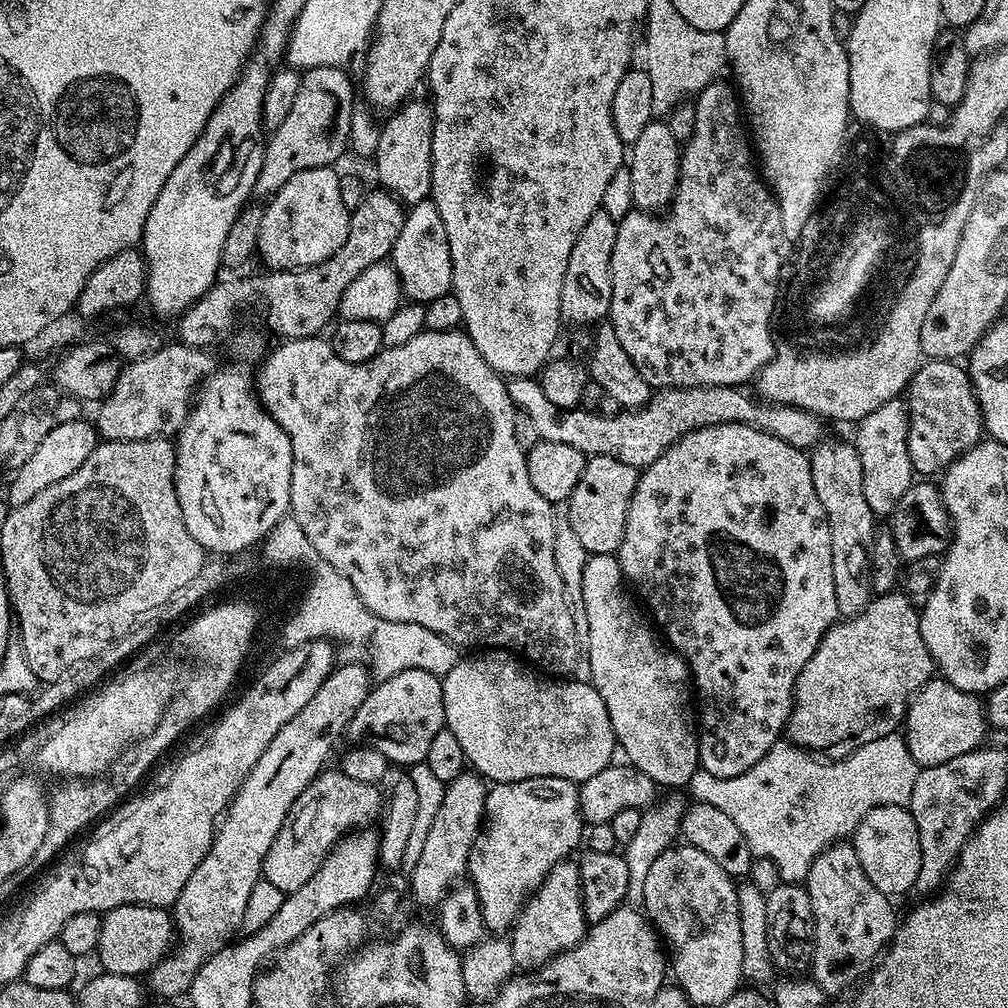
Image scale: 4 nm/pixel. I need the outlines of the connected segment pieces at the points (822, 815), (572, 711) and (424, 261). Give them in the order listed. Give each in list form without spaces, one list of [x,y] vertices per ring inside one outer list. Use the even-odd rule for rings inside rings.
[[[903,735],[883,736],[869,744],[860,744],[857,749],[857,752],[849,754],[848,760],[840,760],[837,764],[819,764],[808,757],[811,755],[807,751],[798,750],[795,744],[781,738],[772,747],[772,751],[754,762],[750,770],[734,778],[718,778],[698,770],[686,788],[688,792],[692,791],[693,801],[701,800],[710,806],[718,806],[718,810],[726,810],[738,830],[742,830],[742,838],[747,842],[753,857],[772,860],[773,866],[780,871],[781,881],[800,882],[807,877],[808,867],[816,855],[829,844],[855,832],[860,820],[870,809],[884,804],[904,806],[912,799],[915,784],[912,781],[914,758]]]
[[[480,650],[465,656],[465,660],[457,659],[454,670],[442,677],[444,723],[462,745],[465,761],[482,776],[496,784],[535,776],[572,780],[572,772],[601,772],[613,763],[612,755],[618,752],[616,735],[598,690],[591,683],[583,684],[573,678],[545,678],[507,650]]]
[[[424,198],[421,204],[407,209],[404,225],[390,253],[390,265],[409,301],[427,302],[449,295],[452,287],[450,246],[446,226],[442,226],[442,214],[438,214],[438,206],[434,206],[431,198]]]

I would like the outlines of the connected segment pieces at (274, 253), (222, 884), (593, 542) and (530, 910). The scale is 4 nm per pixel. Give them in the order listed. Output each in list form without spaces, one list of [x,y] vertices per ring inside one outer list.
[[[332,166],[302,170],[287,180],[267,201],[258,250],[268,256],[275,269],[313,268],[342,250],[348,237],[350,210],[342,202],[340,175]]]
[[[352,667],[356,668],[344,668],[341,672],[340,669],[333,670],[324,679],[322,686],[314,694],[314,698],[310,698],[310,702],[306,702],[306,706],[302,706],[302,710],[298,710],[298,714],[294,714],[294,718],[290,718],[290,722],[286,722],[286,726],[282,726],[278,734],[274,734],[270,746],[262,750],[262,758],[258,758],[254,770],[250,770],[250,774],[242,782],[240,789],[236,791],[235,798],[232,799],[232,803],[228,805],[219,821],[206,858],[198,862],[194,874],[190,874],[190,882],[182,886],[182,894],[178,894],[176,899],[174,932],[178,937],[178,943],[163,960],[159,960],[154,965],[150,973],[152,988],[158,995],[180,996],[183,992],[184,995],[191,993],[192,983],[198,972],[202,970],[204,963],[237,939],[236,931],[243,926],[244,919],[248,916],[248,903],[251,902],[252,895],[256,892],[256,883],[261,883],[264,859],[270,850],[270,842],[278,838],[278,830],[283,826],[286,814],[290,806],[294,806],[298,794],[302,794],[302,790],[306,790],[306,786],[310,786],[310,782],[325,771],[327,764],[324,763],[327,762],[328,755],[331,754],[332,747],[336,744],[336,739],[343,734],[344,727],[355,718],[356,711],[359,713],[363,709],[364,702],[368,698],[369,673],[363,667]]]
[[[610,456],[591,457],[568,496],[568,528],[573,538],[585,548],[585,553],[611,556],[622,542],[628,502],[638,479],[638,468],[628,463],[627,459],[619,460]]]
[[[565,858],[549,869],[541,883],[525,899],[520,915],[511,925],[510,939],[517,965],[539,966],[557,953],[572,948],[585,931],[586,921],[580,898],[580,865]]]

